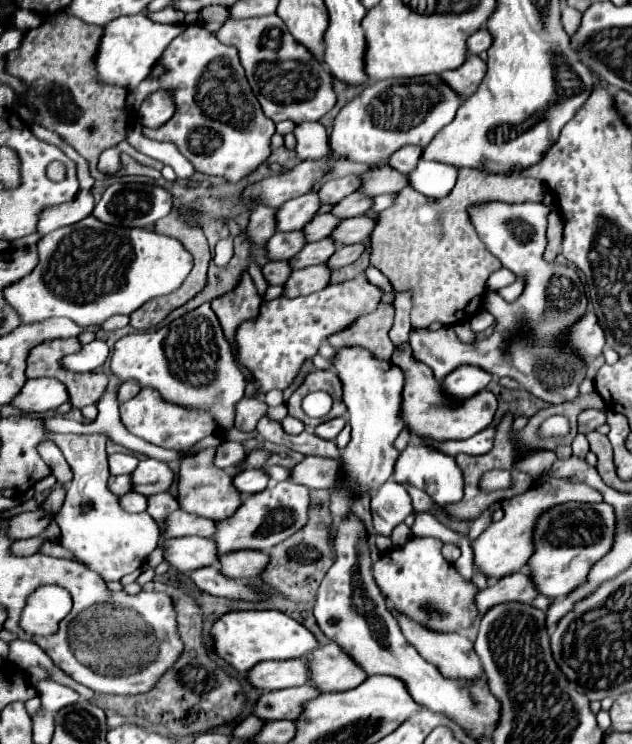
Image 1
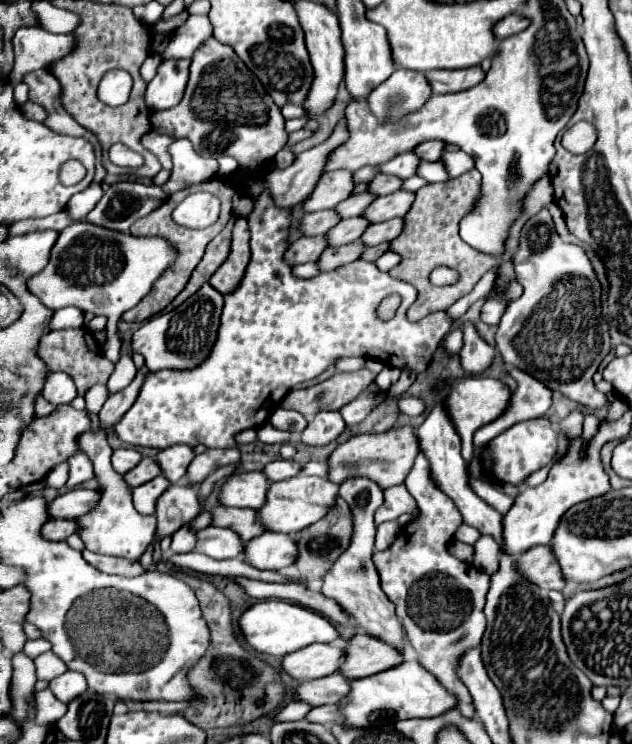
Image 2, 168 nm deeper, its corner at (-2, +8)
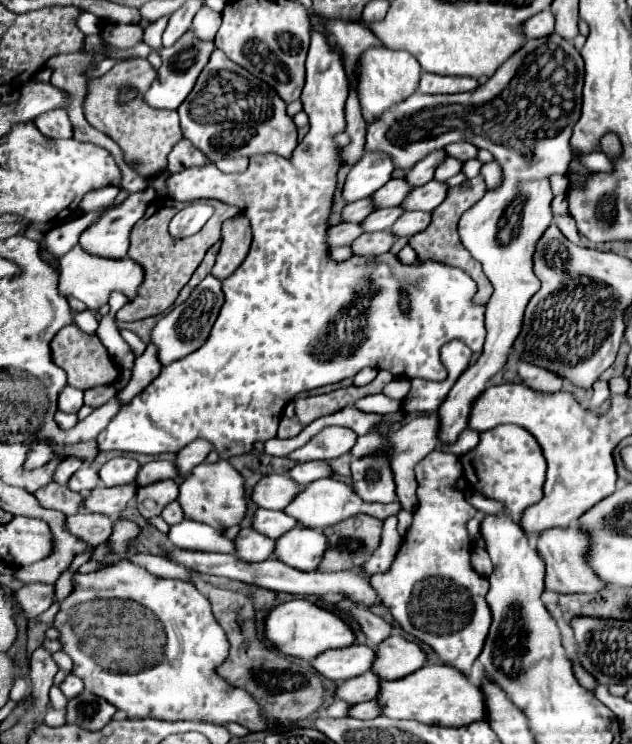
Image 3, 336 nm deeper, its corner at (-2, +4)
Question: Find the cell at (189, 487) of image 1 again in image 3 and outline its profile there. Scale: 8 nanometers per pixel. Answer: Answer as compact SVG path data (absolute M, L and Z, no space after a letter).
M266 475L252 493L252 499L258 507L264 509L284 509L288 503L294 501L294 497L302 491L302 485L298 485L288 475Z

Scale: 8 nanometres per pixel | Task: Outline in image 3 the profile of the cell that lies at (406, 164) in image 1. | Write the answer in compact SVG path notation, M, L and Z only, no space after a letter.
M460 141L460 143L454 143L450 147L444 147L448 151L450 157L456 157L460 161L468 161L468 159L476 159L478 157L478 147L474 147L472 143L466 143L466 141Z

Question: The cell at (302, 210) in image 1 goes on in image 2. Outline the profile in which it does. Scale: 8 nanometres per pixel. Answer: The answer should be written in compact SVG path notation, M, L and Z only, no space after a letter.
M330 171L330 175L320 177L314 191L302 201L302 209L304 213L332 209L350 195L352 187L354 181L350 171Z

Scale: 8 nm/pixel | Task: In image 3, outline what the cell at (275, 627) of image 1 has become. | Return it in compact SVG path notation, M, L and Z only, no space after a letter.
M294 599L270 611L266 617L266 637L286 655L300 657L306 661L316 659L328 649L340 649L354 643L354 631L336 613L312 603L310 599Z

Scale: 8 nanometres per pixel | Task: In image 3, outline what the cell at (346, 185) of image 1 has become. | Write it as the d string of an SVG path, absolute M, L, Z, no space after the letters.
M454 157L446 159L446 163L442 163L442 167L438 167L438 171L436 171L436 179L446 181L446 179L458 175L462 171L462 165L464 165L464 161L458 161Z

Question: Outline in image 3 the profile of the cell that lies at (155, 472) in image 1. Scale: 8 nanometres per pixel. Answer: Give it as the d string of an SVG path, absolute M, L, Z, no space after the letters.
M198 439L190 445L186 445L180 453L178 453L178 459L176 459L176 467L182 475L188 475L188 471L192 471L196 465L204 463L208 453L214 449L214 445L206 439Z

